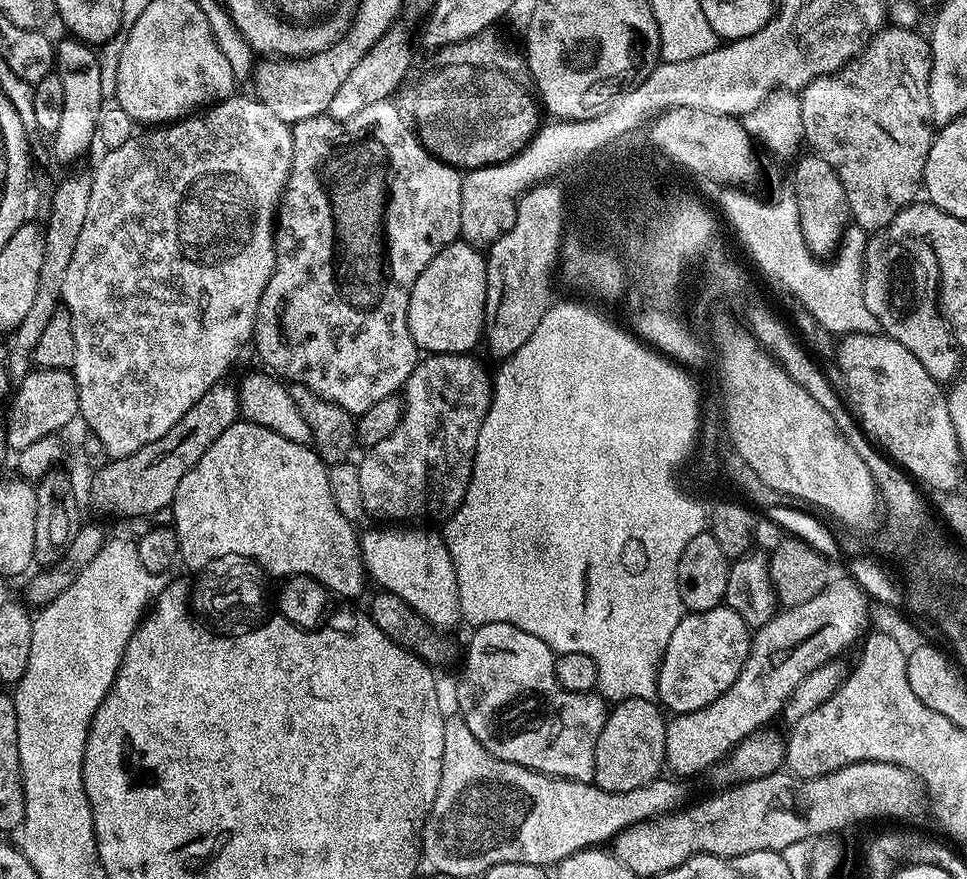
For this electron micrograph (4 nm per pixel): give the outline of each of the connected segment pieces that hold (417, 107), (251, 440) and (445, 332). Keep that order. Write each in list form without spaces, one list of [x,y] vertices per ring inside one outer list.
[[[456,68],[448,80],[432,80],[428,96],[424,96],[420,104],[412,104],[412,112],[416,115],[414,128],[428,153],[438,157],[443,164],[449,164],[451,168],[471,170],[502,164],[527,147],[542,124],[537,97],[529,92],[522,85],[516,84],[515,78],[507,71],[500,76],[484,76],[484,80],[480,80],[472,68]]]
[[[237,422],[231,424],[222,435],[198,458],[198,462],[186,474],[182,474],[182,482],[178,482],[178,490],[174,490],[174,498],[170,505],[172,512],[171,523],[176,529],[178,546],[180,547],[179,559],[184,560],[184,568],[191,570],[195,565],[200,565],[204,556],[216,556],[216,552],[248,552],[248,556],[256,556],[257,561],[263,561],[272,569],[272,572],[292,572],[293,574],[310,574],[318,582],[340,589],[340,592],[354,594],[358,598],[363,597],[364,580],[366,581],[366,569],[364,557],[360,550],[358,532],[355,532],[353,521],[347,520],[334,506],[334,497],[330,495],[330,478],[328,477],[328,465],[321,460],[315,447],[298,442],[290,442],[290,438],[282,438],[282,434],[274,434],[266,426]]]
[[[457,242],[446,246],[418,274],[408,307],[408,325],[417,349],[428,354],[468,354],[486,332],[488,262],[477,245]]]

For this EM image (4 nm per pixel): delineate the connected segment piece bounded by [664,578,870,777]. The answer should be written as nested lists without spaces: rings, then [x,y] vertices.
[[[832,578],[827,581],[824,589],[809,601],[777,611],[772,620],[766,622],[766,626],[755,629],[750,640],[748,657],[734,686],[730,686],[726,694],[714,698],[710,706],[702,710],[673,715],[667,721],[666,754],[664,755],[667,767],[673,768],[677,772],[675,773],[677,777],[696,776],[699,772],[706,771],[711,764],[718,763],[723,756],[725,759],[747,736],[771,725],[768,723],[775,716],[777,719],[783,713],[790,694],[794,694],[794,686],[798,686],[798,682],[802,682],[802,678],[806,678],[810,670],[818,670],[818,666],[843,657],[843,652],[856,639],[857,643],[865,635],[864,627],[868,624],[868,604],[870,605],[869,597],[853,579],[834,580]]]

